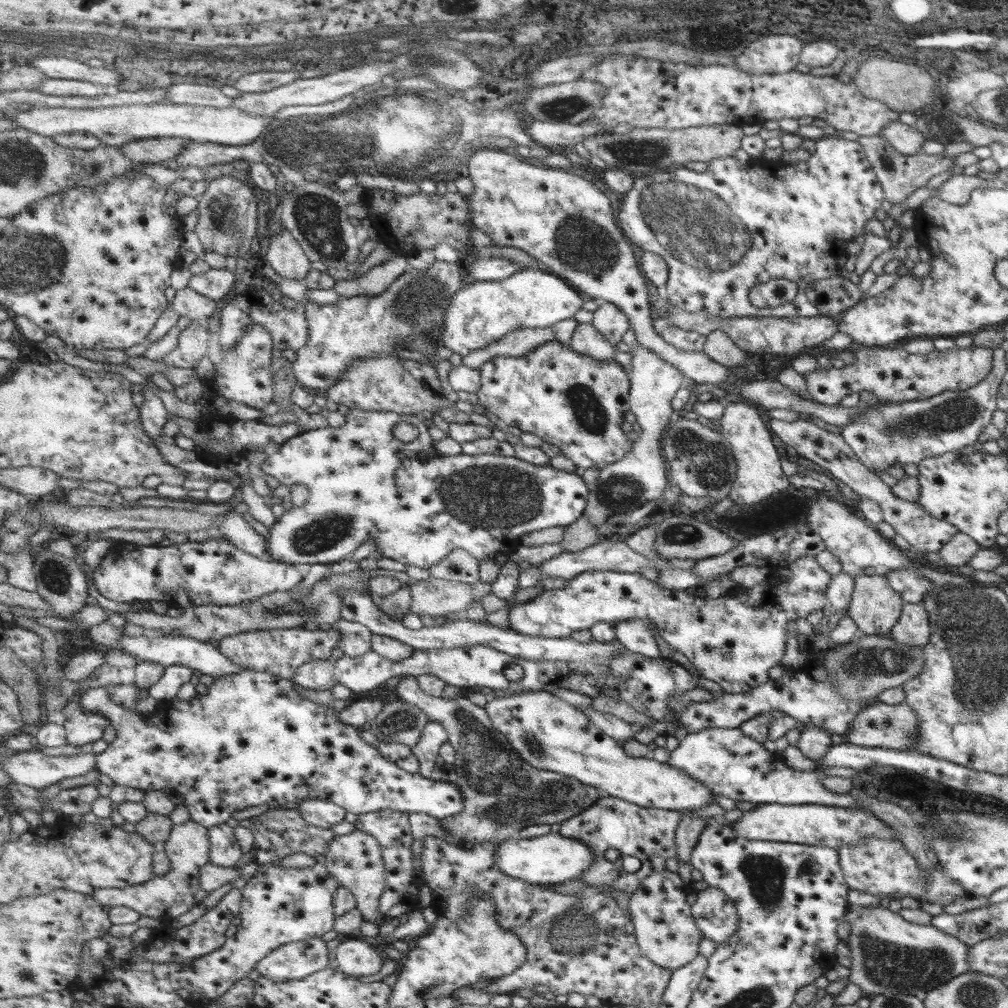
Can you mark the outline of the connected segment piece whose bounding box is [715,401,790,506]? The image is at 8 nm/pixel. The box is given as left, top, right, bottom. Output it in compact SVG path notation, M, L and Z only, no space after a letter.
M746 401L728 403L724 407L724 414L718 419L718 424L719 427L715 430L730 441L730 448L736 459L736 480L729 492L734 504L760 504L768 496L785 491L790 486L788 476L780 466L781 455L772 441L772 432L764 418L764 411L756 404Z

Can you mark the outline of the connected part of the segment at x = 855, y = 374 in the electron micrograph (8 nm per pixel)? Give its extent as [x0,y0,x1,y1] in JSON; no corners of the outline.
[803,345,993,406]

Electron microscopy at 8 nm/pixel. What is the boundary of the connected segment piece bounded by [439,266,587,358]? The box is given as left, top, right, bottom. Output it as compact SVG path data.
M536 266L500 281L477 281L465 284L448 310L446 329L439 344L464 358L478 349L492 345L516 329L544 329L574 319L584 309L587 297L554 273L542 272Z

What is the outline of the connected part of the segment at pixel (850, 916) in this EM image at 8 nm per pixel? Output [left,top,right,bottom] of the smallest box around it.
[844,903,968,1002]

